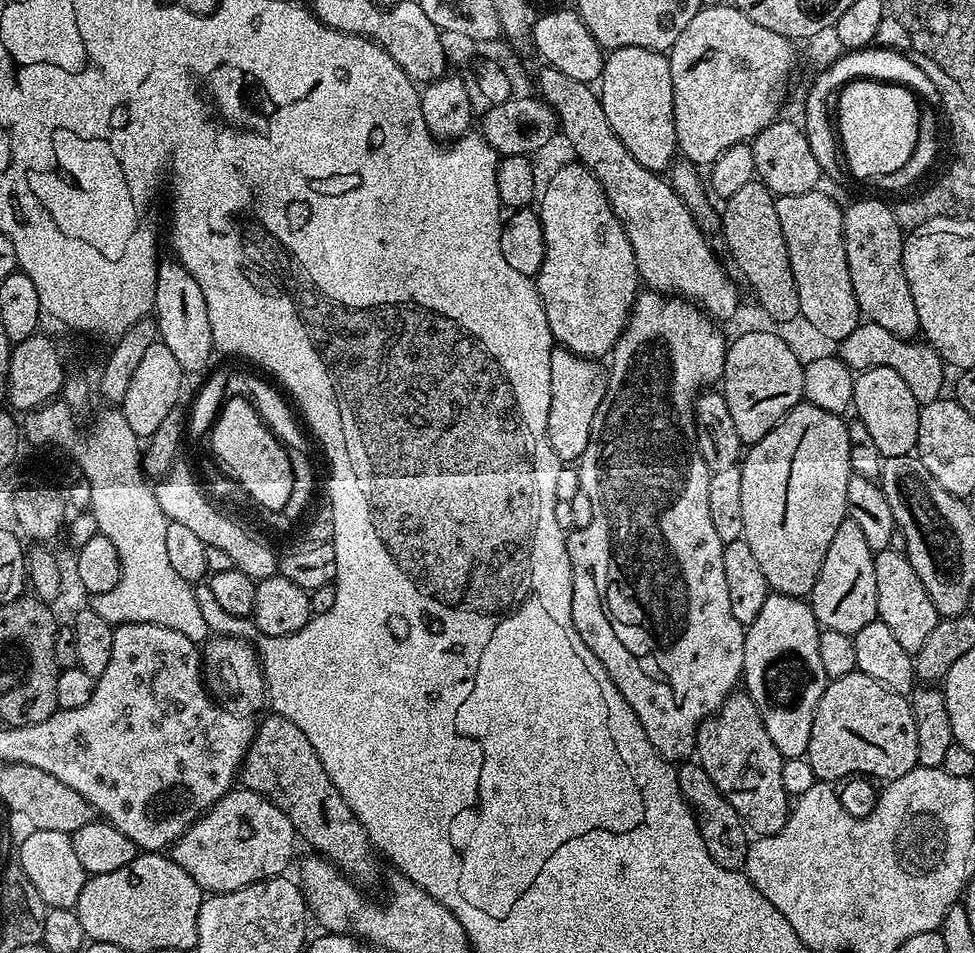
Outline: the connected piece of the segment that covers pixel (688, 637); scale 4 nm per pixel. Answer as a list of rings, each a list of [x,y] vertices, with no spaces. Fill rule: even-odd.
[[[651,290],[641,291],[639,295],[637,295],[636,301],[632,303],[632,313],[628,315],[626,326],[622,330],[618,342],[612,347],[610,353],[612,369],[609,367],[606,372],[608,389],[602,398],[602,406],[598,406],[598,414],[594,414],[594,422],[590,426],[590,442],[586,442],[586,450],[578,461],[580,491],[586,494],[586,498],[590,498],[590,526],[577,528],[567,537],[568,553],[570,554],[570,562],[572,563],[572,617],[574,618],[574,626],[582,638],[582,642],[586,642],[586,646],[594,654],[594,658],[598,658],[598,662],[602,662],[606,674],[612,680],[613,686],[622,694],[622,698],[626,698],[630,710],[634,710],[634,714],[640,719],[642,730],[646,730],[646,738],[650,738],[650,746],[654,746],[657,754],[669,762],[684,762],[693,755],[696,747],[697,727],[707,716],[713,716],[714,713],[722,707],[727,696],[737,691],[744,674],[744,633],[746,628],[745,625],[738,622],[738,618],[734,618],[734,613],[730,610],[730,593],[726,590],[726,570],[722,566],[722,554],[724,553],[725,544],[718,538],[718,533],[714,530],[714,525],[710,523],[710,478],[712,477],[712,472],[706,466],[706,462],[702,458],[702,454],[696,445],[696,397],[709,386],[715,385],[712,383],[714,383],[715,380],[717,383],[724,374],[726,339],[724,340],[723,334],[720,333],[720,328],[721,325],[713,320],[707,312],[703,312],[703,310],[697,308],[695,304],[691,304],[688,300],[682,300],[678,296],[669,296],[663,292],[653,292]]]

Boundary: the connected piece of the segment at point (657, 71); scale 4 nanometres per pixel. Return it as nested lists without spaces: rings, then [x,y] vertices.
[[[638,46],[611,49],[605,55],[604,69],[600,71],[598,95],[602,110],[606,110],[606,118],[614,134],[618,134],[622,146],[626,146],[632,157],[646,166],[646,170],[663,173],[663,168],[665,171],[673,163],[678,152],[669,57],[665,53]]]

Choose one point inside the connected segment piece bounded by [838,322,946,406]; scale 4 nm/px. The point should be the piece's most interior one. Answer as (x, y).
(869, 346)

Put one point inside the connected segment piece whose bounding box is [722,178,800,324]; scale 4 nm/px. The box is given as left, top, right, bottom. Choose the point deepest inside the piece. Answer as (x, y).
(752, 233)

